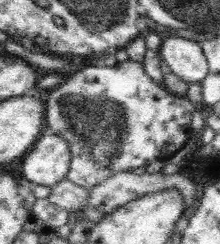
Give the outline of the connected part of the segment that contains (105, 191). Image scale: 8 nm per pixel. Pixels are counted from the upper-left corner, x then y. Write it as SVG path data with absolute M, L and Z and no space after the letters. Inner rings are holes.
M120 171L112 174L108 179L104 179L102 183L98 183L98 185L87 189L88 198L85 204L83 204L83 207L96 208L103 215L135 198L140 198L143 194L150 194L164 189L176 189L180 193L183 202L183 211L194 204L194 198L196 198L196 186L194 186L194 182L190 182L188 178L184 178L184 176L181 176L177 172L168 176L163 176L161 172L156 172L155 174L147 174L144 172L140 176L137 176L130 172Z

